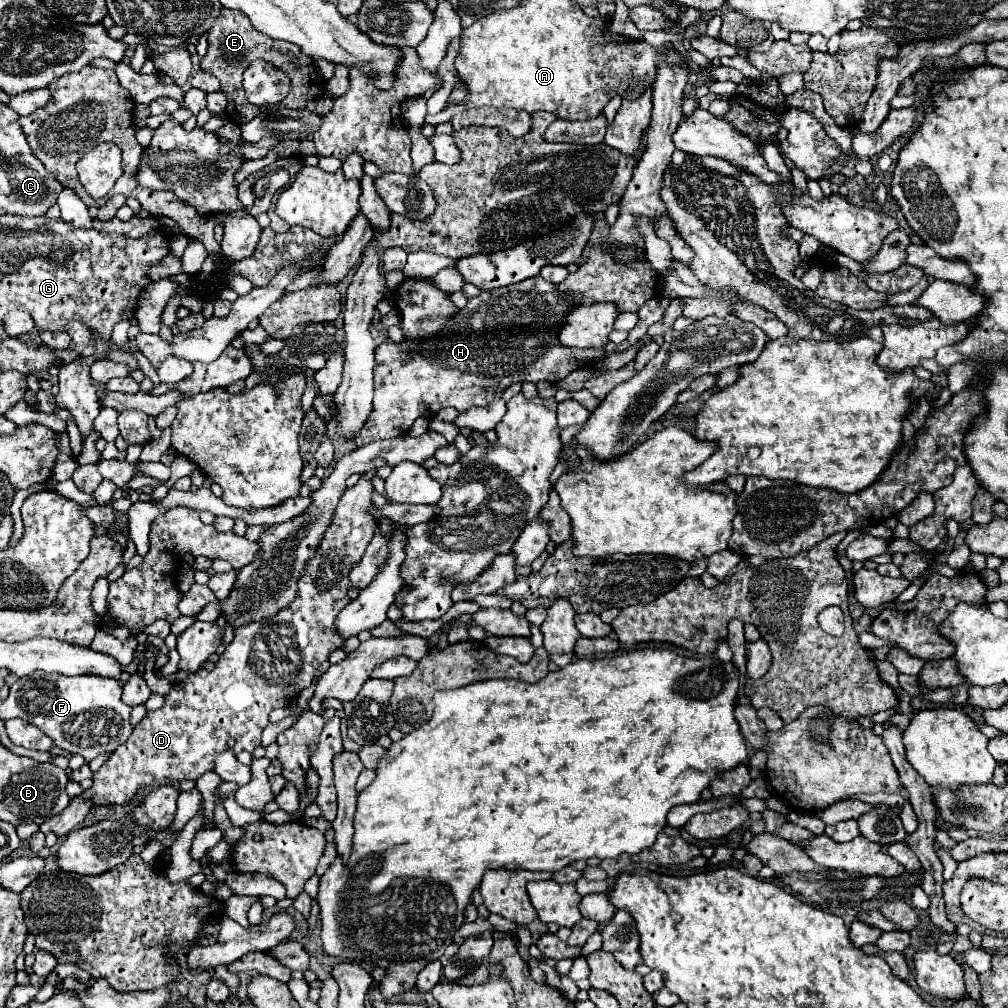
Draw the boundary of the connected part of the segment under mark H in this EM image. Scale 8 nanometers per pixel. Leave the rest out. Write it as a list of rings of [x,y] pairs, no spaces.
[[[534,276],[528,280],[522,280],[512,286],[502,286],[494,290],[486,290],[480,296],[472,298],[466,308],[442,328],[442,332],[430,340],[424,340],[422,344],[414,344],[412,340],[402,340],[400,344],[394,344],[390,338],[384,338],[384,342],[376,348],[376,366],[374,366],[374,402],[372,412],[368,420],[364,422],[362,430],[354,436],[356,446],[366,446],[376,440],[386,440],[394,436],[404,436],[412,422],[418,416],[434,416],[444,406],[454,406],[458,412],[466,412],[472,406],[486,406],[494,400],[502,398],[502,392],[514,384],[514,382],[560,382],[566,378],[572,370],[578,370],[582,366],[588,366],[592,370],[592,378],[584,382],[584,388],[590,390],[596,398],[604,398],[614,384],[620,384],[622,380],[628,380],[638,372],[636,360],[630,364],[618,368],[618,370],[598,370],[598,364],[604,362],[606,352],[604,348],[570,348],[564,346],[558,340],[558,332],[562,330],[564,318],[574,310],[574,302],[566,300],[562,296],[562,290],[558,290],[552,282],[546,282],[542,276]]]

